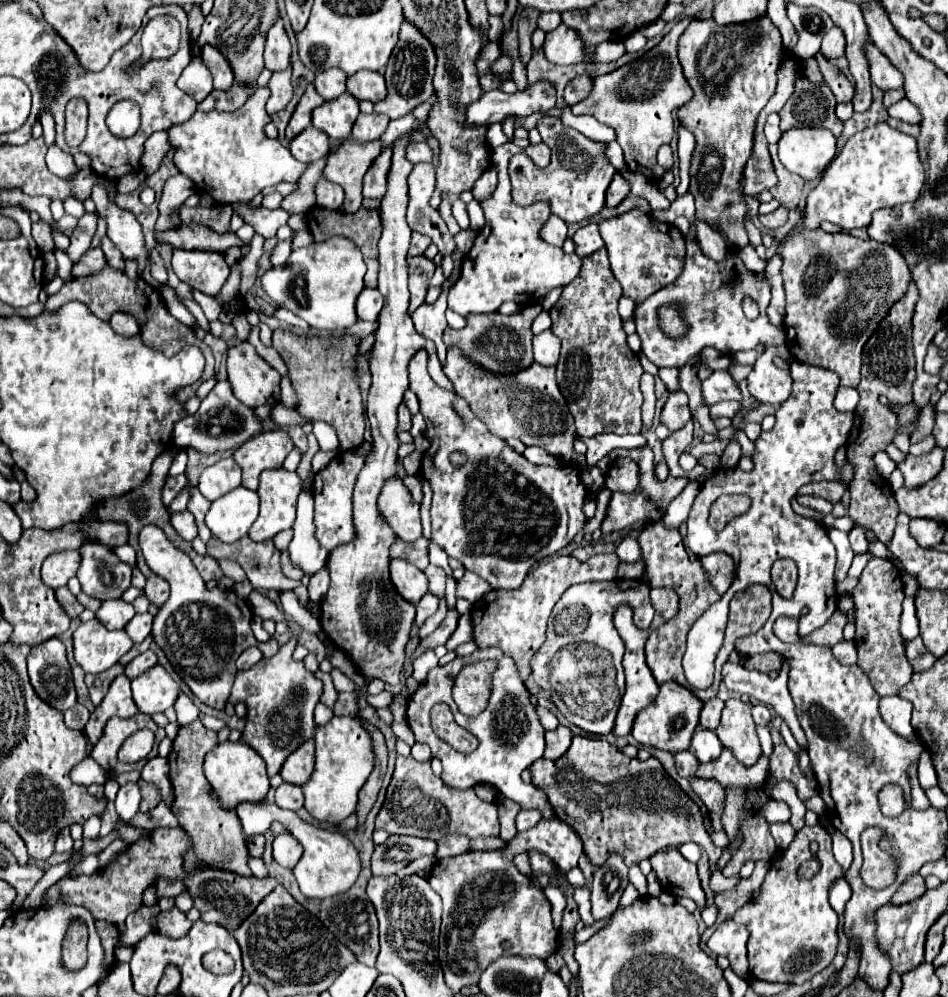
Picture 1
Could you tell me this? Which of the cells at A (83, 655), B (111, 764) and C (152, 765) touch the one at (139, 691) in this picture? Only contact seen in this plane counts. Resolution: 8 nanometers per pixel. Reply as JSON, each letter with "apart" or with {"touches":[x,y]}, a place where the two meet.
{"A":"apart","B":{"touches":[144,713]},"C":"apart"}

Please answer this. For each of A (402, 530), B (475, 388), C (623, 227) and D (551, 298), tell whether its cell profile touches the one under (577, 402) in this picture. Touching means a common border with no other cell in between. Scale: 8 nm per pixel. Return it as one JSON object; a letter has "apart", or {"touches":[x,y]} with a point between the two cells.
{"A":"apart","B":{"touches":[565,401]},"C":{"touches":[612,271]},"D":{"touches":[557,300]}}

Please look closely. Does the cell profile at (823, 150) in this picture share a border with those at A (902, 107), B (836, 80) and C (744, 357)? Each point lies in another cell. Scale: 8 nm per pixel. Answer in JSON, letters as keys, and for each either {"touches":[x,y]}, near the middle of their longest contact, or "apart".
{"A":"apart","B":"apart","C":"apart"}

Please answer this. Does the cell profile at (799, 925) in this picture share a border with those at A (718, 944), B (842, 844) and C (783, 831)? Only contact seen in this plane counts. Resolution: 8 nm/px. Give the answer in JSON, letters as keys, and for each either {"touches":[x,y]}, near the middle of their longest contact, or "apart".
{"A":{"touches":[746,943]},"B":{"touches":[834,855]},"C":{"touches":[790,843]}}

